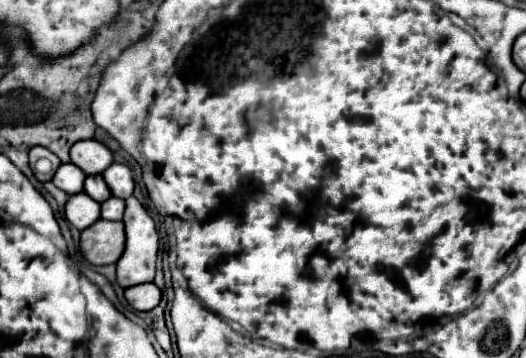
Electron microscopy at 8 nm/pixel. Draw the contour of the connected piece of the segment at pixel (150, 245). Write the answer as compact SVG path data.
M130 196L126 200L126 212L124 212L122 222L126 226L126 250L116 264L118 266L118 270L116 270L118 284L122 288L130 288L136 284L152 282L154 274L156 274L156 256L158 256L158 232L156 232L154 220L146 212L146 208L134 196Z

